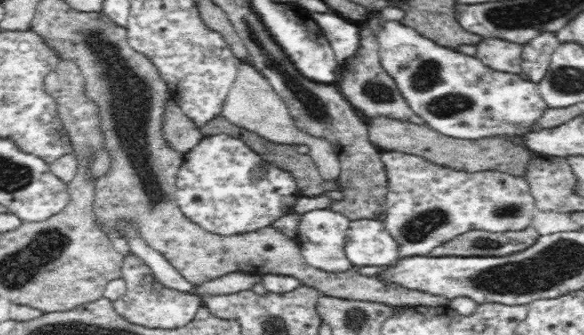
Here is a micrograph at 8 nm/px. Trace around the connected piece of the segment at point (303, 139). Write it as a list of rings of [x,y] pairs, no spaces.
[[[239,59],[239,75],[235,79],[235,83],[231,85],[231,91],[227,93],[225,101],[223,101],[223,113],[221,119],[245,127],[261,137],[265,137],[265,141],[273,141],[273,145],[309,145],[311,147],[311,157],[315,161],[315,165],[321,169],[321,177],[327,181],[335,181],[341,175],[341,159],[339,153],[335,151],[335,147],[319,137],[311,137],[307,133],[303,133],[301,129],[297,129],[295,119],[291,119],[291,111],[287,109],[285,101],[277,95],[277,91],[269,85],[267,77],[263,77],[253,65],[251,61],[241,61]]]

